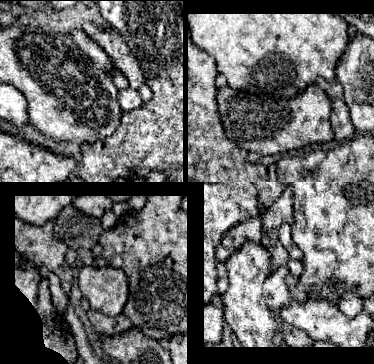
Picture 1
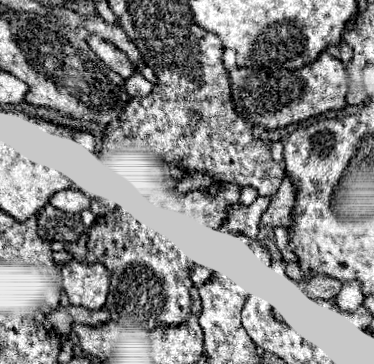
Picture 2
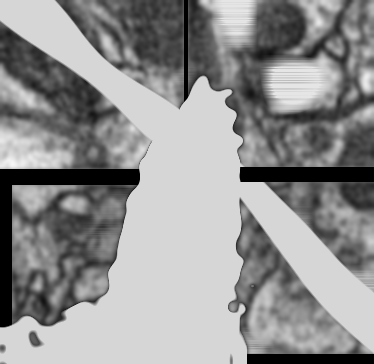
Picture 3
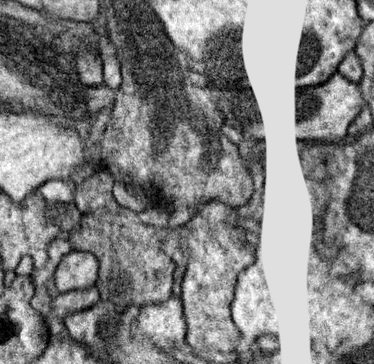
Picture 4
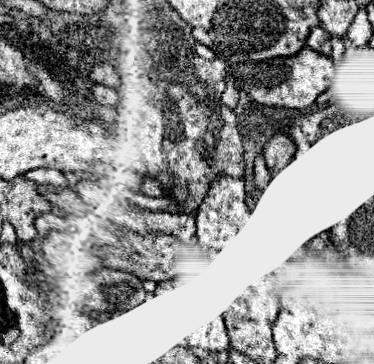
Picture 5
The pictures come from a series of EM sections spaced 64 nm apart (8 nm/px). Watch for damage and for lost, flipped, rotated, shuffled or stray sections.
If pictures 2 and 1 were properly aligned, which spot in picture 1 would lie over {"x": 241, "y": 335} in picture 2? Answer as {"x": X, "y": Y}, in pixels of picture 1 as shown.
{"x": 263, "y": 308}

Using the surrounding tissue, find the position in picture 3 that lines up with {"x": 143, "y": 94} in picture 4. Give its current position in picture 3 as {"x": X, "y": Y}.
{"x": 166, "y": 73}

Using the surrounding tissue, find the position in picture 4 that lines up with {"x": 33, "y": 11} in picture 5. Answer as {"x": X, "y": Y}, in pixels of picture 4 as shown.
{"x": 25, "y": 18}

